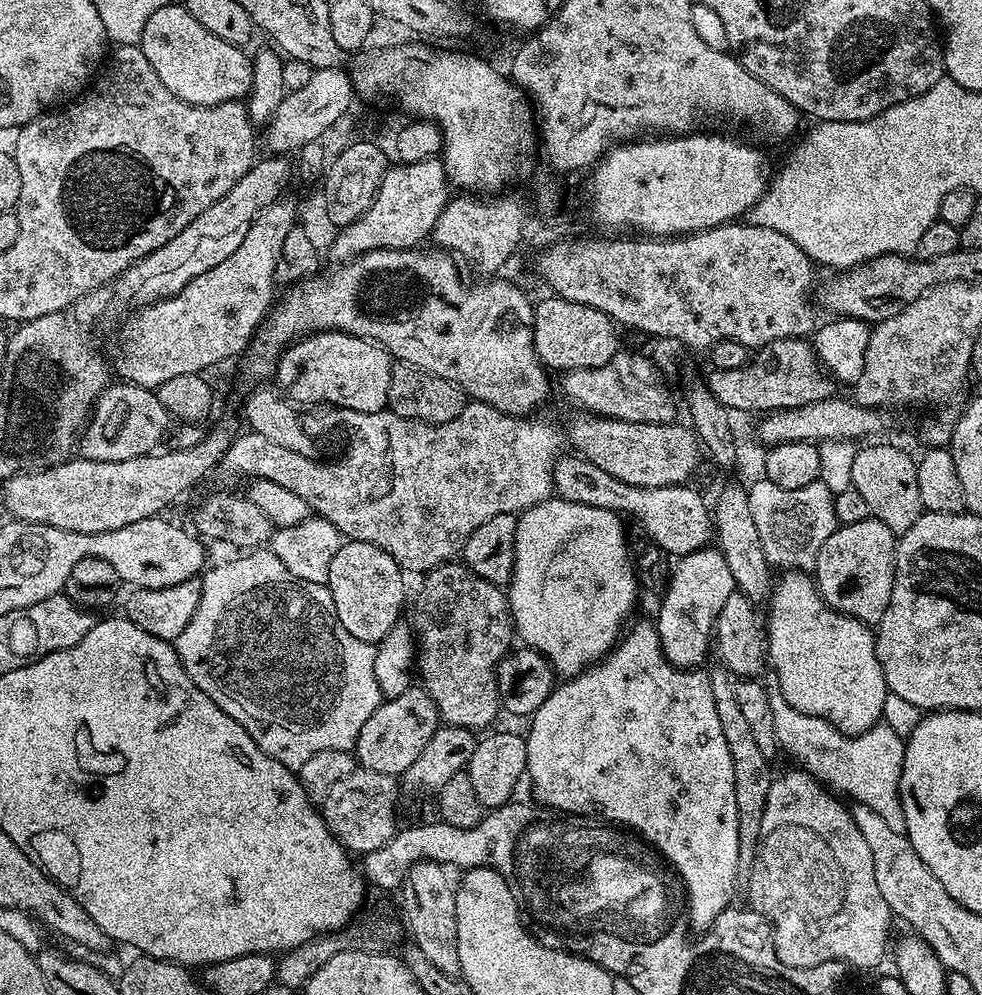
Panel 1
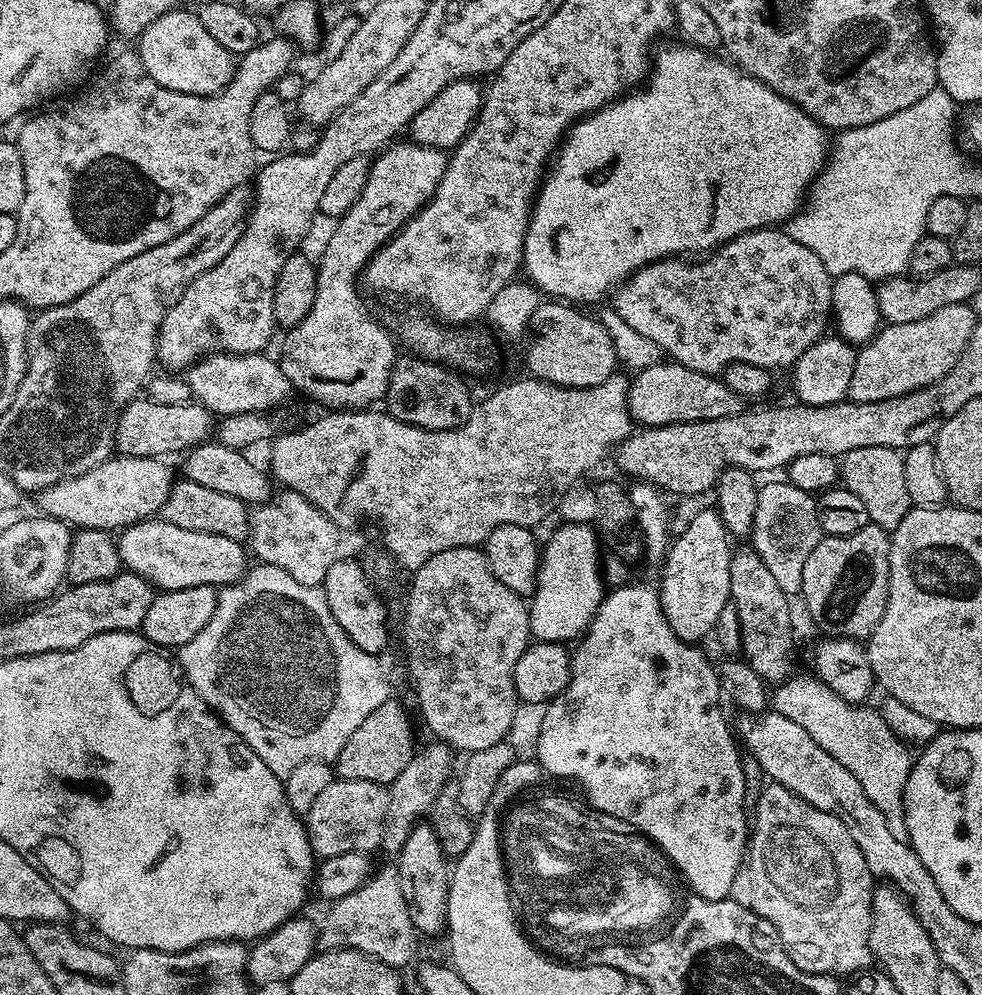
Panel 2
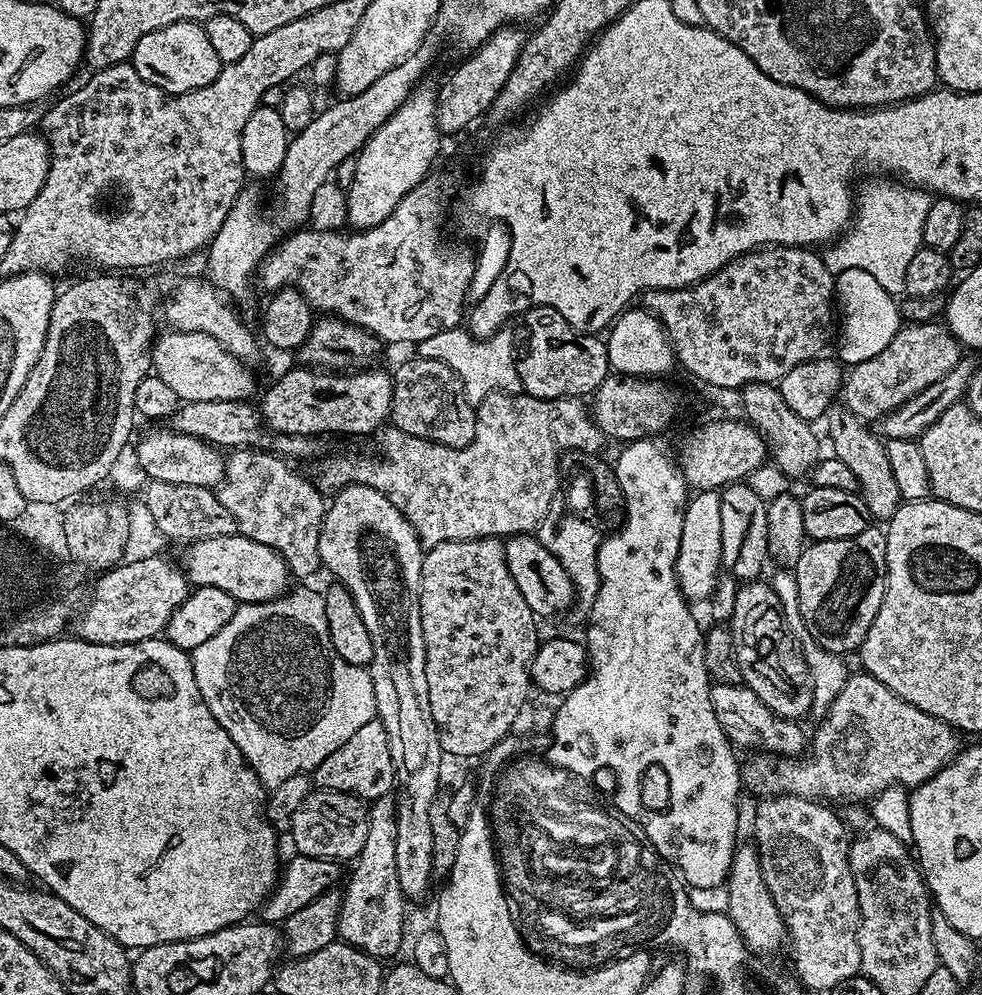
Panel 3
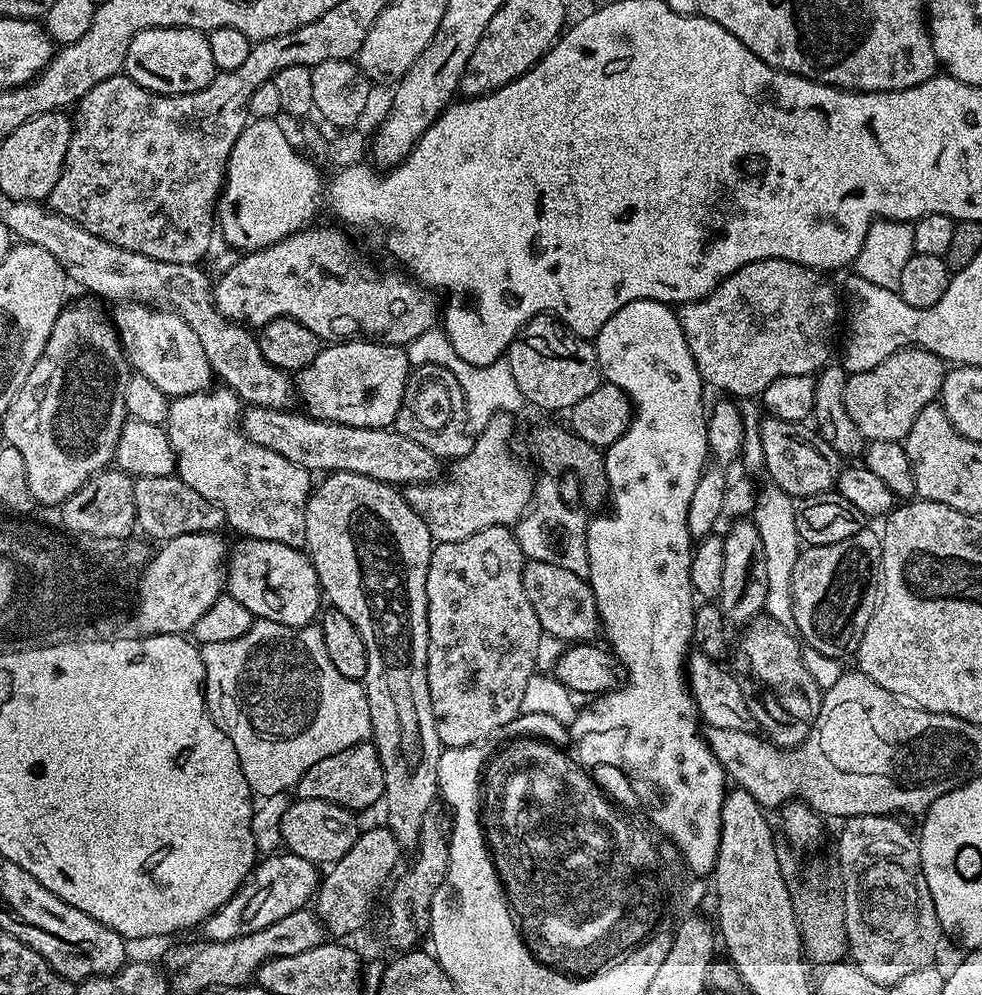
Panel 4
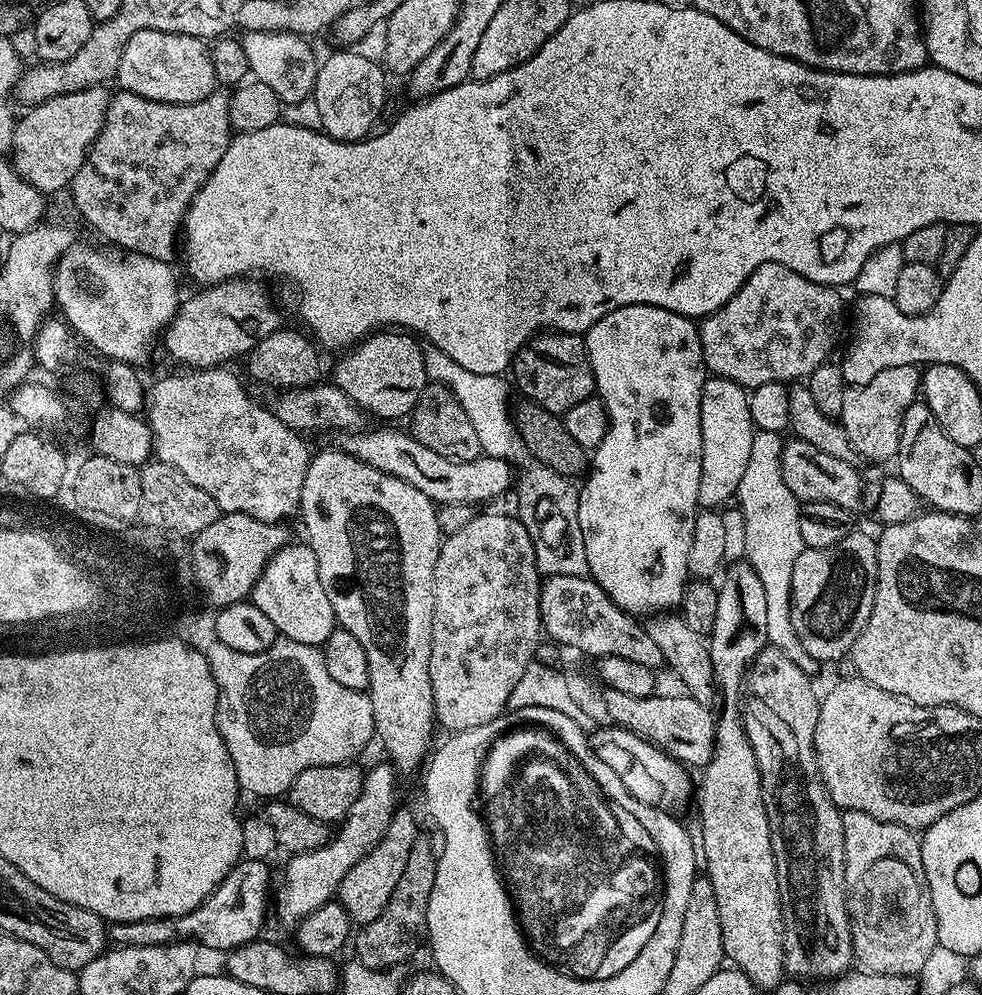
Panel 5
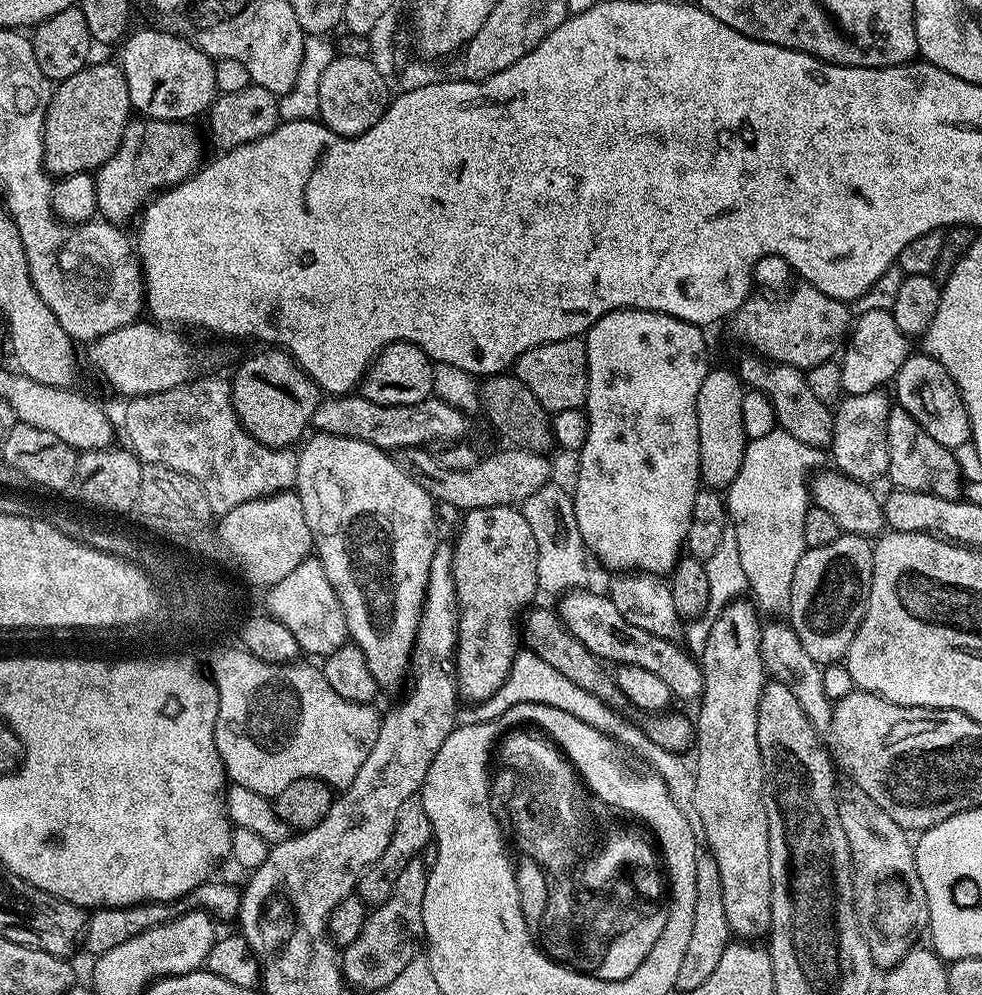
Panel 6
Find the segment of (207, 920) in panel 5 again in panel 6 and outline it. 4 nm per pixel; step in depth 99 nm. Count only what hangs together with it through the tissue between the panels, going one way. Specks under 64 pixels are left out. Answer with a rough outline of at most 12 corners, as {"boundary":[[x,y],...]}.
{"boundary":[[213,879],[183,900],[97,908],[83,947],[93,957],[187,912],[223,922],[240,911],[239,887]]}

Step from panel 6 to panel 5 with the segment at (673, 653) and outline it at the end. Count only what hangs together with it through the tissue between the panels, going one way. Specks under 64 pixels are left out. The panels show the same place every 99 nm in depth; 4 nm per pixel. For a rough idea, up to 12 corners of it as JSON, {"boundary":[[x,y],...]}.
{"boundary":[[588,576],[540,586],[545,637],[665,667],[647,627]]}

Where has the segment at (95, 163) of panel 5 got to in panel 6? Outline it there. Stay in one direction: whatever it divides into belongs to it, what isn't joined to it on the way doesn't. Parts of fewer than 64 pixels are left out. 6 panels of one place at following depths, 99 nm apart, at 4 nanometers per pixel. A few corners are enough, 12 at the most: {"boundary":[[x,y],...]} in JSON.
{"boundary":[[129,119],[94,173],[97,213],[127,225],[200,171],[191,123]]}

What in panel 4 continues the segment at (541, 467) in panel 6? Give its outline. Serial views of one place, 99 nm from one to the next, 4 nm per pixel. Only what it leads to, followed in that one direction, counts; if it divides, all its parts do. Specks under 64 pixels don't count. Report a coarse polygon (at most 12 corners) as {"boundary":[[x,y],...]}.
{"boundary":[[243,409],[246,438],[313,474],[431,484],[442,461],[390,428]]}

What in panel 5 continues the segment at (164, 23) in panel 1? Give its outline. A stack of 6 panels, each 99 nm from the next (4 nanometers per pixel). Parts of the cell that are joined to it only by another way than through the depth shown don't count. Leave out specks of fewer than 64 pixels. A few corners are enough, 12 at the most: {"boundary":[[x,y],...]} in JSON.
{"boundary":[[138,30],[115,83],[170,104],[218,88],[198,36]]}

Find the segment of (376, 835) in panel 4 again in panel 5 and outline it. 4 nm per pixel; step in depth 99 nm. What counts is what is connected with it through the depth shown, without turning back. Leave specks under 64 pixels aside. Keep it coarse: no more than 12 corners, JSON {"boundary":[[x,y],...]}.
{"boundary":[[397,811],[375,848],[340,883],[353,925],[386,910],[414,846],[415,818]]}

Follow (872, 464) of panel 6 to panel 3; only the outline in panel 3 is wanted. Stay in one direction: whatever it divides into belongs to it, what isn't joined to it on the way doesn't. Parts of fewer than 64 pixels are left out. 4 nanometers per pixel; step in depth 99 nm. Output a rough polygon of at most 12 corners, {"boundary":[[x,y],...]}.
{"boundary":[[909,323],[851,365],[843,407],[878,422],[946,378],[962,345],[943,323]]}

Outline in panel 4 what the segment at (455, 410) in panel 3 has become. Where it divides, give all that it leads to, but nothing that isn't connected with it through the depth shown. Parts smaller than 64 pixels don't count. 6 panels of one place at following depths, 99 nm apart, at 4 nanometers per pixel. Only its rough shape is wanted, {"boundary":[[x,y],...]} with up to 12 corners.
{"boundary":[[450,370],[409,371],[394,427],[444,462],[472,449]]}

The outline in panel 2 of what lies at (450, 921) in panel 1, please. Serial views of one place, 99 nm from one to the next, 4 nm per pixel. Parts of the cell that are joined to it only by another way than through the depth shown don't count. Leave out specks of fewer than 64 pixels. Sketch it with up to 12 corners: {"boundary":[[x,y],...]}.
{"boundary":[[421,822],[395,857],[417,933],[448,922],[450,860]]}

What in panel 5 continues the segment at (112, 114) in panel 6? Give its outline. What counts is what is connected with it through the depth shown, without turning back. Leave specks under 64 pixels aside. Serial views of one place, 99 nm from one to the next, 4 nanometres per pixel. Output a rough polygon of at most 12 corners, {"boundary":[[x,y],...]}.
{"boundary":[[107,87],[31,105],[10,160],[45,194],[65,191],[104,125]]}

